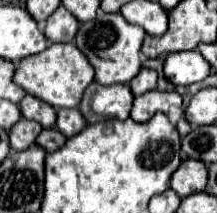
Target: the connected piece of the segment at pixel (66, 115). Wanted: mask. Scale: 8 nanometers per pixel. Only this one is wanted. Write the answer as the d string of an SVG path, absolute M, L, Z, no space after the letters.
M77 108L71 110L57 110L57 122L55 126L59 128L59 132L63 132L63 136L73 136L75 132L81 132L81 128L87 122L81 118L81 114L77 112Z

